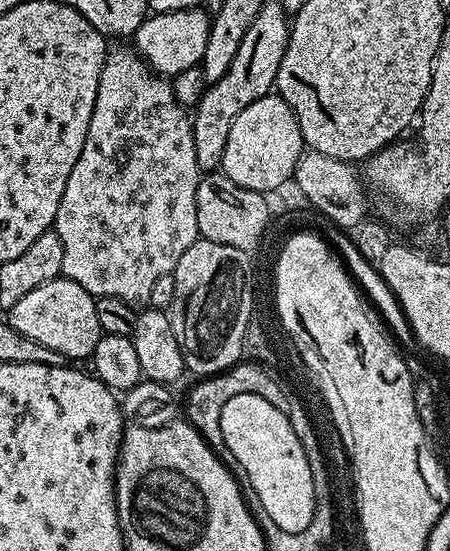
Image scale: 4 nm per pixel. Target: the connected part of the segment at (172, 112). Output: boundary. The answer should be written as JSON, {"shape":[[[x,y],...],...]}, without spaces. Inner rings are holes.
{"shape":[[[133,48],[127,50],[111,49],[104,60],[104,68],[100,72],[100,84],[96,88],[96,104],[92,108],[92,120],[88,124],[88,136],[84,136],[84,148],[80,148],[80,160],[72,167],[72,176],[68,176],[68,184],[64,187],[64,196],[60,196],[60,208],[56,208],[56,220],[53,229],[60,236],[60,244],[64,244],[64,264],[62,274],[68,280],[80,284],[95,299],[119,298],[131,304],[149,299],[152,287],[160,276],[173,274],[176,264],[180,264],[180,256],[192,248],[200,235],[196,224],[196,188],[200,171],[196,164],[196,144],[192,140],[194,127],[187,107],[176,100],[170,82],[161,74],[155,74]]]}

